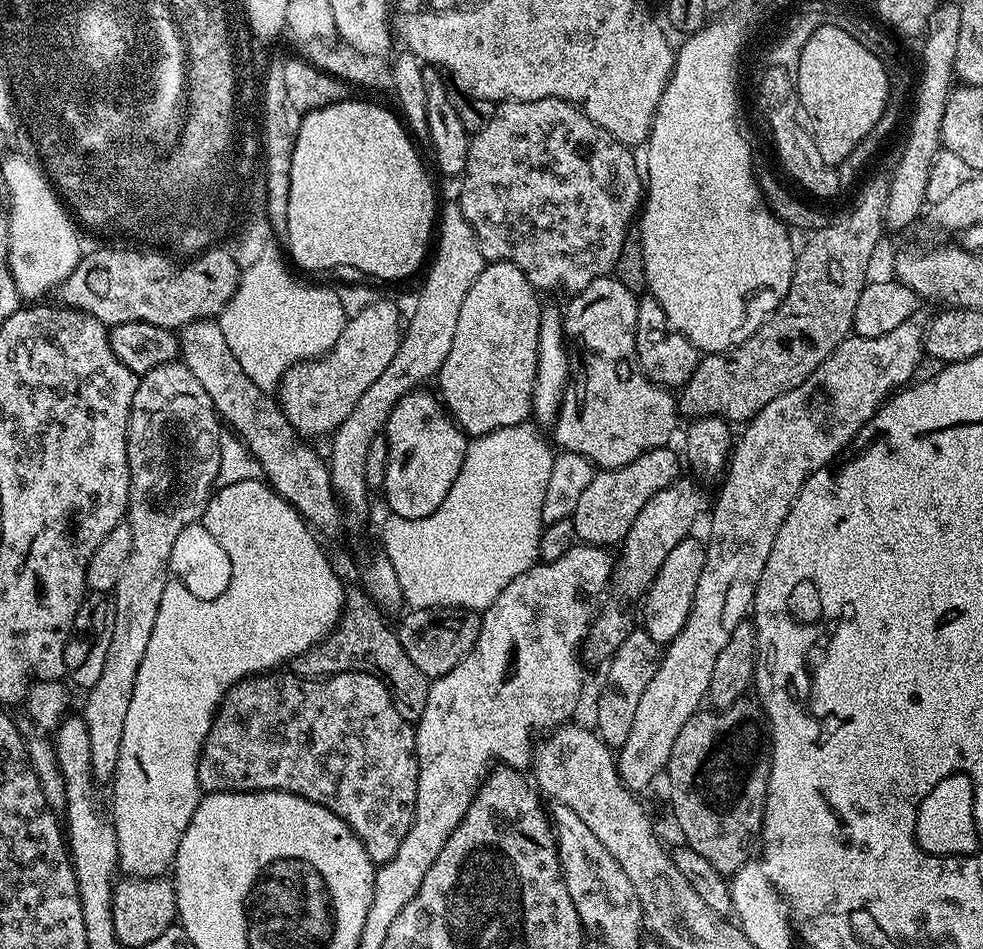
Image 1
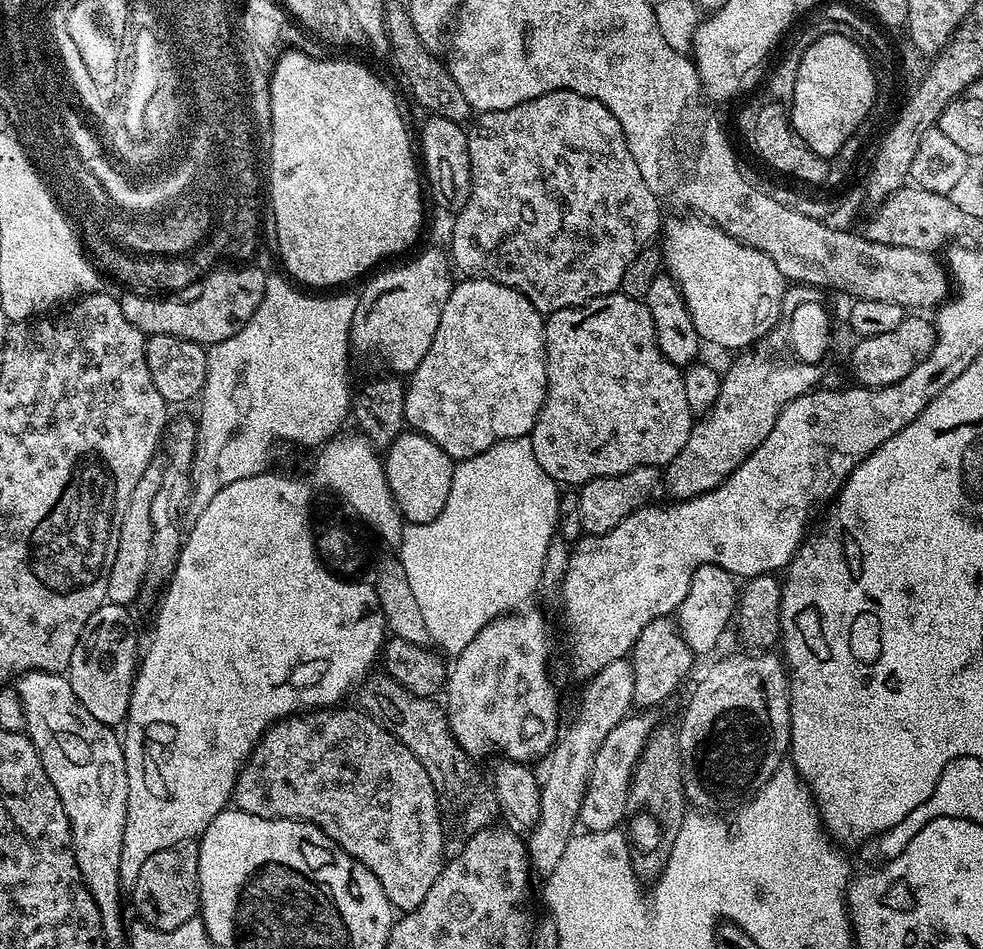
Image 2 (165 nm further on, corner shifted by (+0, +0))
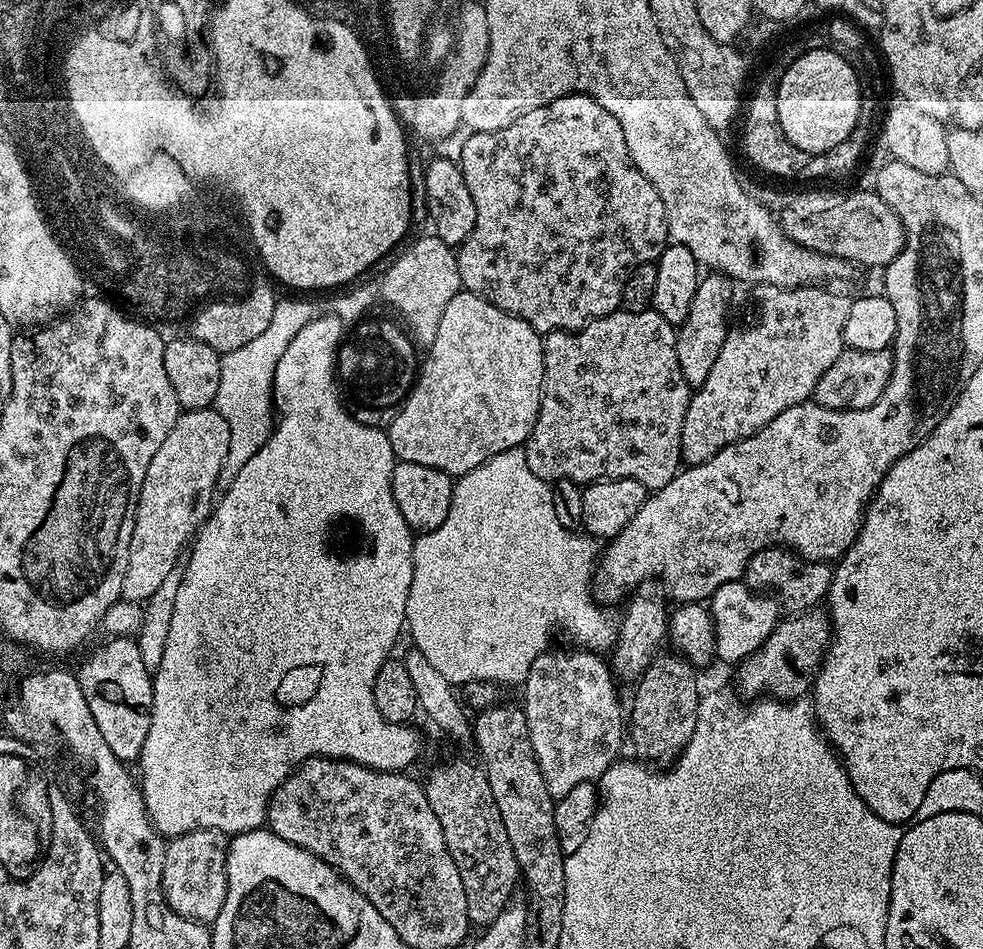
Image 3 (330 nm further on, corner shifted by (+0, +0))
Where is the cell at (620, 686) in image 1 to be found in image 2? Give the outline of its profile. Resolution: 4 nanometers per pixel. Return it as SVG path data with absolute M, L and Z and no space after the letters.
M665 618L650 622L646 626L646 630L642 630L642 634L638 634L638 642L634 642L630 653L630 663L634 676L633 705L640 710L655 709L655 704L662 703L679 686L680 679L691 670L692 660L694 661L694 653L686 646L686 642L680 637L679 629L671 619Z

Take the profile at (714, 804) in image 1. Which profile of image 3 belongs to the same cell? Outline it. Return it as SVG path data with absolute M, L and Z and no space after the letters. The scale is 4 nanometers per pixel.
M819 607L781 619L762 646L739 665L740 688L748 698L768 697L785 702L809 695L830 640L830 616Z

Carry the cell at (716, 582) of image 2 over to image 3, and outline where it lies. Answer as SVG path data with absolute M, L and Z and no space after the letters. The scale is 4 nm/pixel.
M743 579L726 582L714 590L710 611L716 635L716 660L719 663L739 665L756 653L766 638L770 638L782 619L782 609L775 599L767 600L764 596L767 595L757 594L749 588Z

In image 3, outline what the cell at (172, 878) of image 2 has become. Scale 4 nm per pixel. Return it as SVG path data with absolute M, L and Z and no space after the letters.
M203 828L171 837L164 845L162 866L162 891L170 910L187 920L197 920L199 924L215 924L218 914L222 914L222 902L226 902L228 879L224 867L227 857L225 833Z

